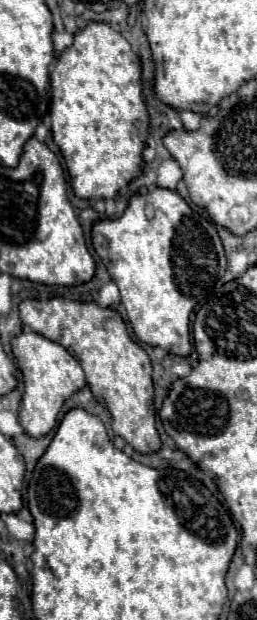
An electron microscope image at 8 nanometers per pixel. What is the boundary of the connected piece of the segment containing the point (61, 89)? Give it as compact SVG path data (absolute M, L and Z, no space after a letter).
M90 21L74 35L74 45L64 49L58 57L52 73L52 137L60 147L70 173L72 189L82 199L112 199L122 187L126 187L142 167L142 149L146 145L148 133L148 111L142 101L140 87L140 59L134 55L128 39L114 27L98 21Z

